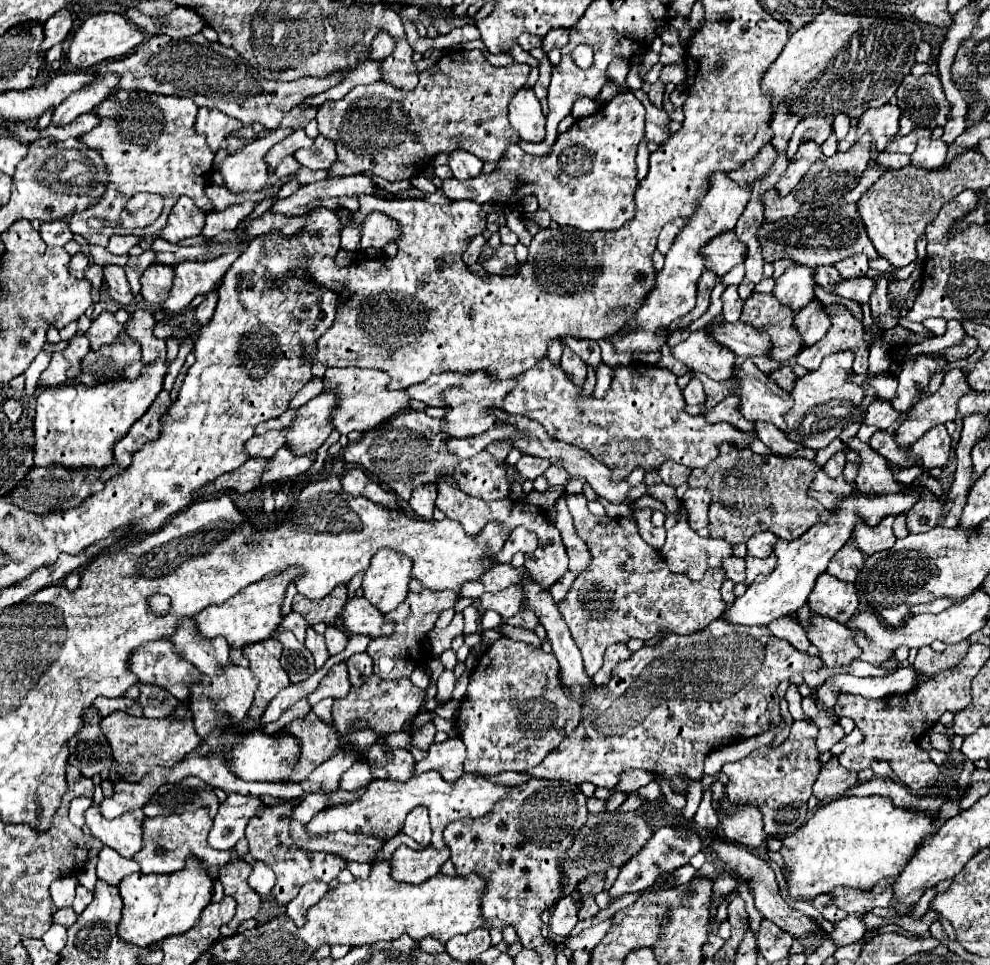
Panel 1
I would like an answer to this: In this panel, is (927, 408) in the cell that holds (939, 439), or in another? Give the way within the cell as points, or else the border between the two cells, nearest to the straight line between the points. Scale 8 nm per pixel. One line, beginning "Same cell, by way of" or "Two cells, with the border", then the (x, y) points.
Two cells, with the border (900, 446), (909, 446), (909, 444), (915, 443), (915, 440), (922, 438), (922, 435), (932, 429), (932, 427), (944, 424)

